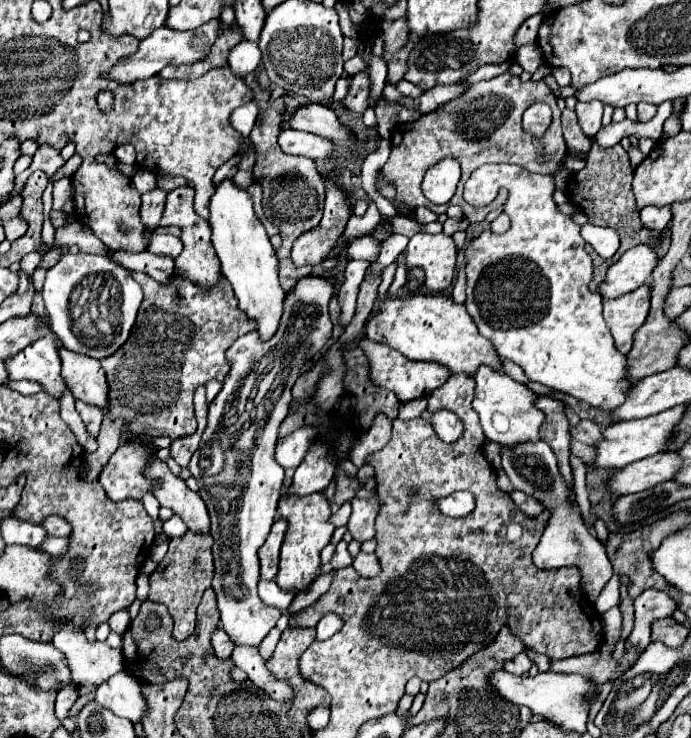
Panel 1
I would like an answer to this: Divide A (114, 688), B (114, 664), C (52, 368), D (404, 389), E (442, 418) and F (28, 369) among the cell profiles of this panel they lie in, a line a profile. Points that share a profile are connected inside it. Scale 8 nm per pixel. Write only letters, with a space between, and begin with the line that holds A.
A
B
C F
D
E

